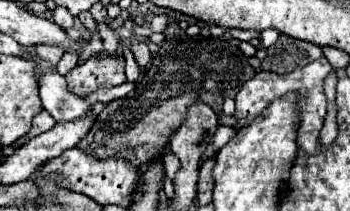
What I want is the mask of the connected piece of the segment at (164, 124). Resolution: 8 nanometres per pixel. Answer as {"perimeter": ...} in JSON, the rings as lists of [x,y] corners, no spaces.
{"perimeter":[[[175,20],[169,22],[165,36],[167,40],[147,64],[137,88],[125,98],[107,104],[87,136],[79,140],[77,148],[97,160],[123,156],[131,166],[139,168],[163,150],[171,134],[183,124],[189,106],[205,102],[219,114],[223,110],[223,100],[235,98],[241,86],[255,76],[249,60],[239,52],[237,40],[189,38]]]}

